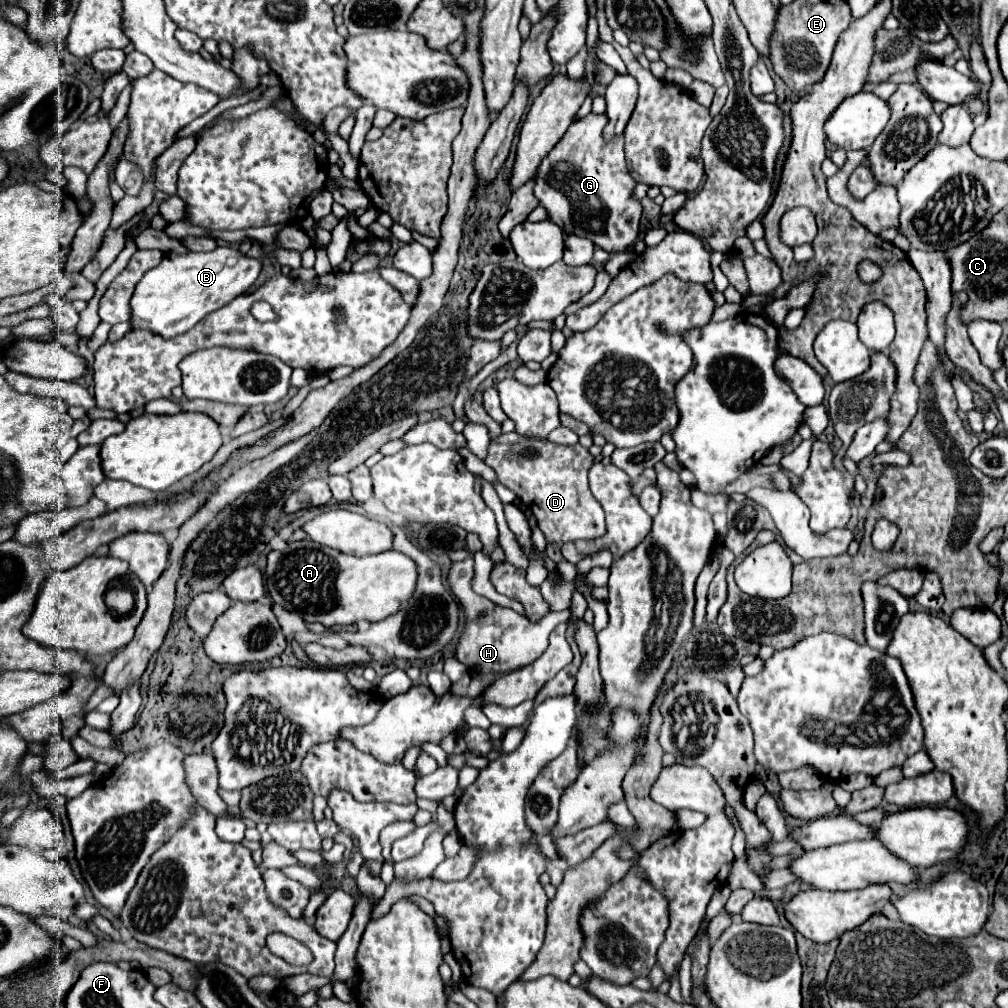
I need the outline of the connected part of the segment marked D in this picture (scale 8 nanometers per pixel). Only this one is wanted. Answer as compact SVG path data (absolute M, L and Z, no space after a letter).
M510 432L490 442L486 464L492 466L500 482L532 510L548 542L564 544L604 536L604 510L596 504L588 488L588 468L592 468L594 456L580 444L562 446L544 438L526 438Z

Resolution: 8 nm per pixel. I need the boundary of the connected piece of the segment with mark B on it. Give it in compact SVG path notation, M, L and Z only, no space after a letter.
M218 246L212 252L166 254L158 266L148 270L136 284L132 306L132 328L152 330L164 338L172 338L190 330L206 314L226 306L230 300L246 292L258 278L262 264L230 246Z

